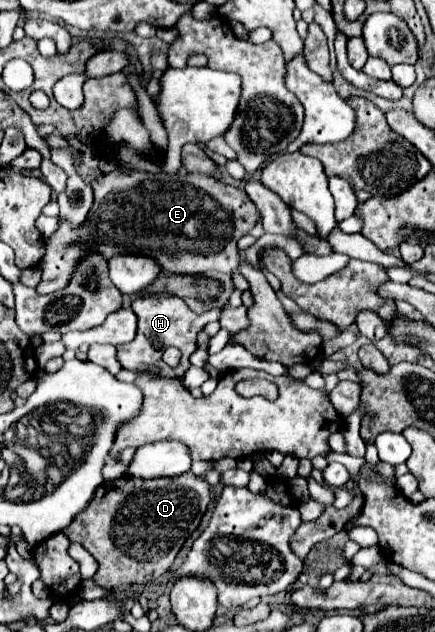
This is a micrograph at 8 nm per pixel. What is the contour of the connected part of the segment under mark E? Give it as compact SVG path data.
M125 170L125 180L91 182L91 188L95 202L87 220L77 228L73 228L69 222L59 222L59 228L45 240L47 254L39 264L43 270L43 278L37 286L39 294L49 294L67 286L75 266L87 256L87 250L99 250L107 260L117 254L145 254L147 258L155 258L163 270L173 274L205 274L211 270L233 274L239 266L237 240L249 234L259 222L259 210L243 190L207 174L181 176L167 172L149 174Z

